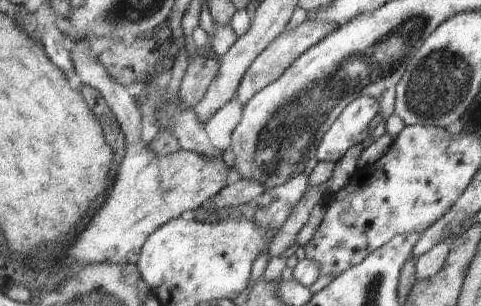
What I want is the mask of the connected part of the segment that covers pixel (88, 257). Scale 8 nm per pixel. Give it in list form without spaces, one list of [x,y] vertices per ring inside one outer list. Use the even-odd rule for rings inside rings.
[[[78,39],[74,42],[74,65],[76,65],[77,75],[86,85],[90,85],[96,89],[101,97],[105,99],[107,105],[111,108],[118,123],[120,125],[121,137],[125,142],[125,156],[120,163],[120,173],[118,173],[118,181],[116,187],[110,193],[108,203],[100,209],[100,213],[92,219],[90,227],[82,233],[82,239],[78,239],[78,243],[70,249],[70,261],[80,263],[84,267],[89,265],[98,265],[98,263],[114,263],[114,265],[137,265],[140,259],[141,251],[146,241],[158,229],[164,227],[166,223],[173,219],[178,219],[184,211],[192,211],[202,207],[208,199],[218,195],[230,182],[229,175],[233,168],[228,163],[218,157],[218,159],[208,159],[200,153],[193,151],[180,150],[172,155],[156,155],[152,151],[151,145],[144,145],[140,139],[143,112],[135,100],[134,92],[131,86],[125,82],[122,85],[116,83],[106,67],[100,63],[99,56],[92,53],[90,41],[88,39]]]

